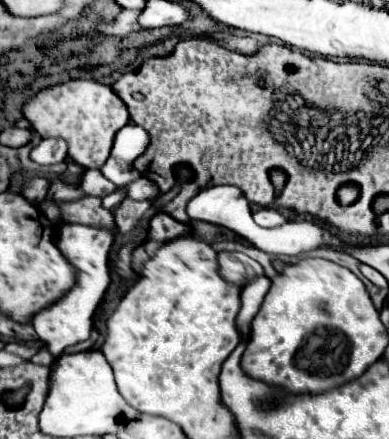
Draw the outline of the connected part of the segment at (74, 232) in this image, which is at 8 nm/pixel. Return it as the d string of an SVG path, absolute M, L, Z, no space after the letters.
M61 224L57 246L77 268L77 280L87 280L87 266L109 266L113 240L113 230L107 228Z

